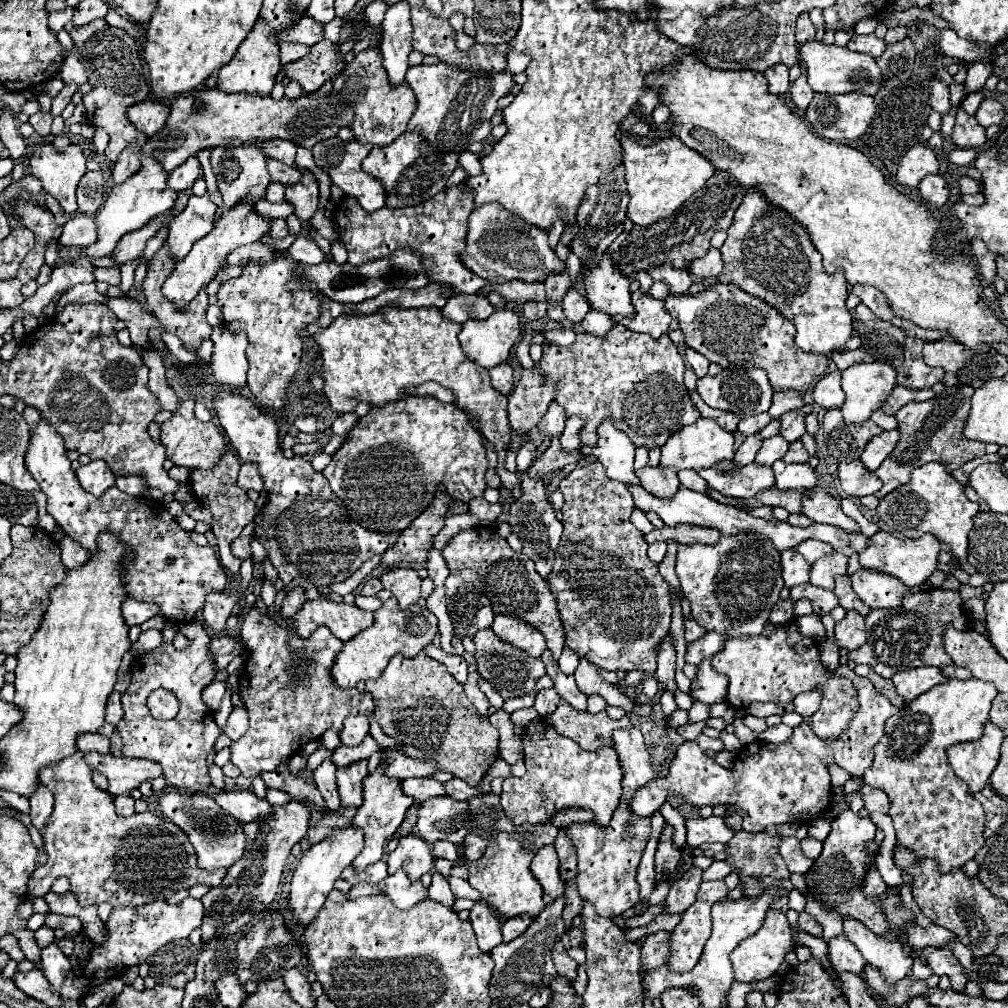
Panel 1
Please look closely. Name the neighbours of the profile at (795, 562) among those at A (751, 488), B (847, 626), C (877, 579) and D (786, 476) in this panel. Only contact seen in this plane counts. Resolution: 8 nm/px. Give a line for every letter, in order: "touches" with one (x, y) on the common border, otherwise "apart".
A: apart
B: apart
C: apart
D: apart

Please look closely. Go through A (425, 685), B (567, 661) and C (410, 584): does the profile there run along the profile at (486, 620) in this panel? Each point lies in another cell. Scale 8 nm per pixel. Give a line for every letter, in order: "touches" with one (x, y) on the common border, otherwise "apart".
A: apart
B: apart
C: apart

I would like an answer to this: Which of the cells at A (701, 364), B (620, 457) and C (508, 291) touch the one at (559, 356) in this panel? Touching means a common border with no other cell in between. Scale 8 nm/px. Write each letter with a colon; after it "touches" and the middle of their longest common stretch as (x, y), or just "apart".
A: touches (684, 356)
B: touches (616, 427)
C: apart

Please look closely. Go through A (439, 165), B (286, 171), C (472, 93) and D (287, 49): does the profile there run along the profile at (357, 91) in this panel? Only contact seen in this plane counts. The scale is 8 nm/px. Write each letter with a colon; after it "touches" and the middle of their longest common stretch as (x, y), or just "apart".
A: touches (390, 143)
B: apart
C: touches (415, 102)
D: apart

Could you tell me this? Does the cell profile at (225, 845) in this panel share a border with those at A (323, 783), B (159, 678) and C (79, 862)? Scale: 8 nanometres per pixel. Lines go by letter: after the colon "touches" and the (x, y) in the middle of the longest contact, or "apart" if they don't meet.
A: apart
B: touches (189, 791)
C: touches (191, 846)

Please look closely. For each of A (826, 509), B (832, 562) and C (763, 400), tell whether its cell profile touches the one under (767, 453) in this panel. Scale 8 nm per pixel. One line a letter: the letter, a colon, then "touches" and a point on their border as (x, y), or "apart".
A: apart
B: apart
C: apart

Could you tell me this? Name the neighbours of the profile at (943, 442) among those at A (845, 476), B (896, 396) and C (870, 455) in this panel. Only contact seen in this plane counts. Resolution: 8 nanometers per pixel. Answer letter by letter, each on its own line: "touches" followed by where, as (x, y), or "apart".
A: touches (880, 481)
B: touches (913, 401)
C: touches (891, 451)

